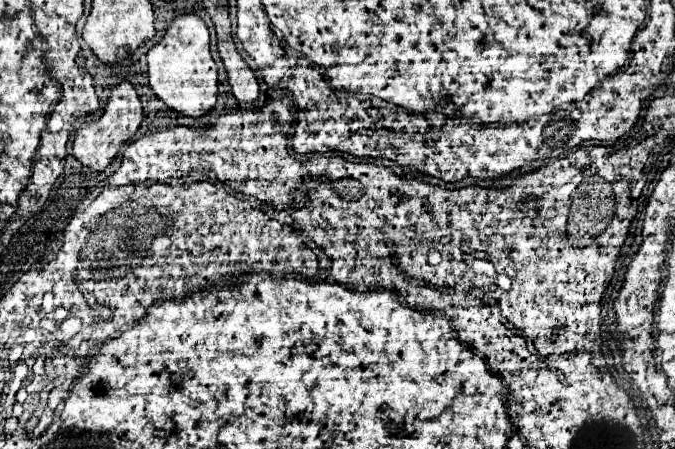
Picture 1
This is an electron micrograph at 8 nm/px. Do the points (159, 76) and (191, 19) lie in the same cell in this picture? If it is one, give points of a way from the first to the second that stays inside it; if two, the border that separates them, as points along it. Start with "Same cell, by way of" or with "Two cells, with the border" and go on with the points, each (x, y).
Same cell, by way of (194, 48)

